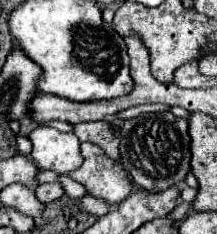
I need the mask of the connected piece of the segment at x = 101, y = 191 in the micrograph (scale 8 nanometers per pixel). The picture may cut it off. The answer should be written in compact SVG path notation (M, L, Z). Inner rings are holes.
M81 142L83 164L69 172L73 180L83 184L91 196L105 198L109 204L119 204L131 190L131 180L123 166L115 164L93 142Z

